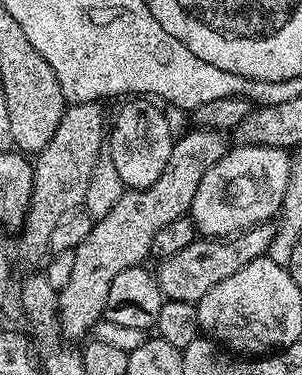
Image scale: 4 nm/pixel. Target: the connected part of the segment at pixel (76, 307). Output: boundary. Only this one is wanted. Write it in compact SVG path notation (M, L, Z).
M192 128L180 137L183 138L172 144L171 158L169 163L165 163L161 179L147 189L124 191L113 211L98 218L89 235L85 235L85 243L73 251L68 281L58 290L59 321L64 338L88 336L92 326L103 317L105 299L109 299L113 278L121 275L125 267L143 265L151 257L153 235L157 235L161 227L173 223L173 219L190 214L193 195L197 195L197 187L201 179L205 179L205 171L217 164L229 148L229 142L223 138L226 136L214 129Z

